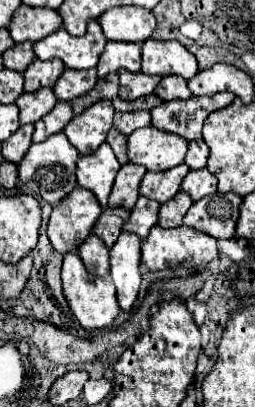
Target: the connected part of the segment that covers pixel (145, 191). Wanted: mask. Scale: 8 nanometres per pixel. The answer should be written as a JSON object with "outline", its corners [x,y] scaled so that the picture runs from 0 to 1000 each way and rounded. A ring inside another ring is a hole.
{"outline":[[[698,403],[690,413],[667,413],[643,423],[573,423],[549,452],[549,477],[643,501],[682,486],[682,477],[706,467],[706,452],[737,423],[745,413],[729,403]]]}

